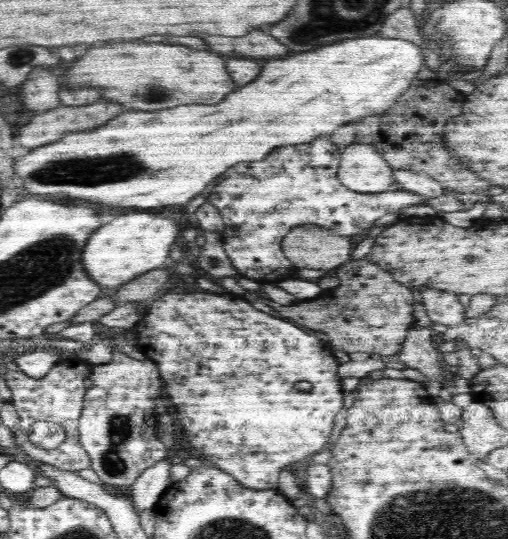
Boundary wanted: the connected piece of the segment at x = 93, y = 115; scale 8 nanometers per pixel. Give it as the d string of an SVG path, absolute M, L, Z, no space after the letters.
M96 102L80 108L58 106L56 110L46 111L46 114L34 115L26 126L20 128L16 140L24 148L36 148L54 142L68 132L84 132L98 128L120 112L122 106L112 102Z

